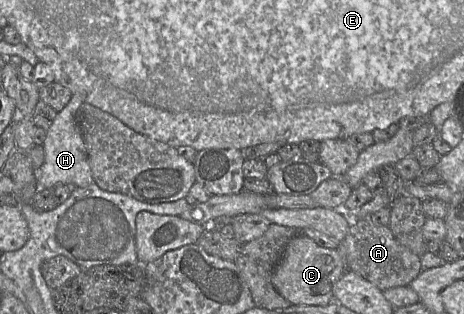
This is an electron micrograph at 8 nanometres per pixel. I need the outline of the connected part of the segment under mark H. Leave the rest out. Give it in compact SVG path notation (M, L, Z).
M72 94L68 104L59 112L48 128L43 148L45 160L36 171L38 190L53 188L58 183L66 183L73 187L87 187L94 182L91 167L85 150L84 140L76 122L76 114L84 103L82 96Z

